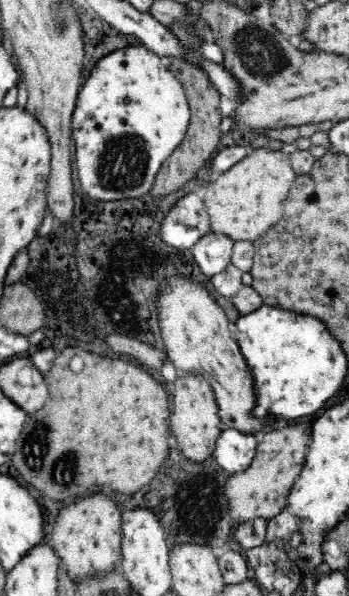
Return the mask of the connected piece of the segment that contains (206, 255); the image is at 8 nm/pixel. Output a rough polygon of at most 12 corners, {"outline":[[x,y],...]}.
{"outline":[[210,229],[192,245],[211,278],[231,264],[231,237]]}

